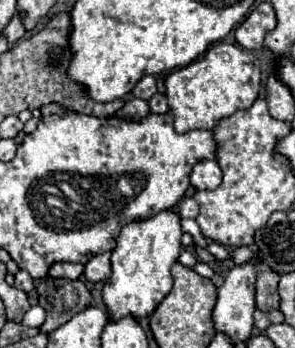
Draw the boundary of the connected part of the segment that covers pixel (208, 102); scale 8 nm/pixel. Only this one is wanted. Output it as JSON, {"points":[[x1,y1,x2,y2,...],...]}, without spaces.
{"points":[[232,43,212,45,204,57,190,65,172,71,166,77,166,99,178,133,192,129,214,129,218,121,234,115,238,109,248,109,260,93,260,69,250,51]]}

